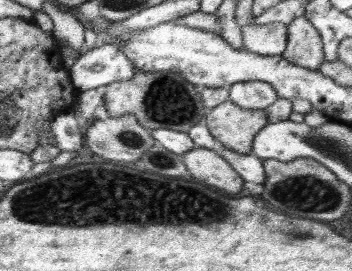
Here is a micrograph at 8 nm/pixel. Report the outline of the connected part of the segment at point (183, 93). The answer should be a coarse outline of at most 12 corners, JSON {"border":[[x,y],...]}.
{"border":[[145,72],[105,86],[110,117],[188,133],[206,115],[179,73]]}

